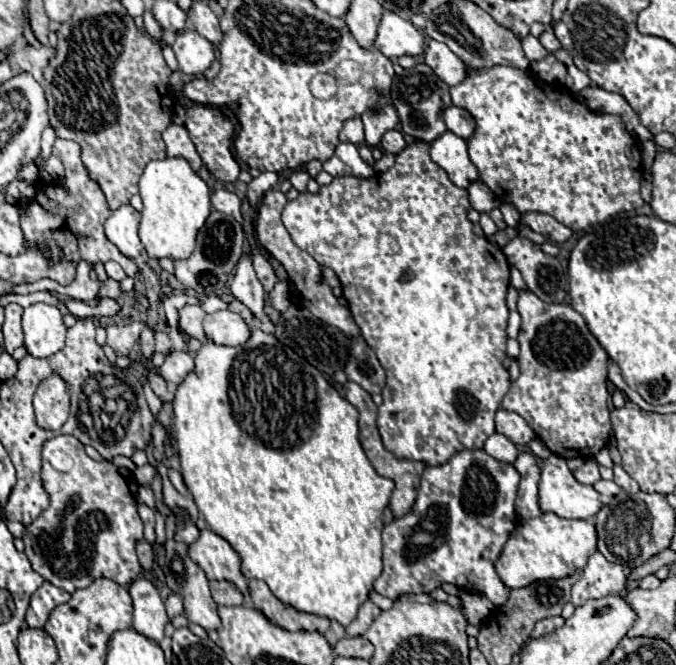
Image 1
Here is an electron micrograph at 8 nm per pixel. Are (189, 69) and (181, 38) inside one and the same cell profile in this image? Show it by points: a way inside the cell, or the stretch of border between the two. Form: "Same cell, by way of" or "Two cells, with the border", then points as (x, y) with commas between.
Same cell, by way of (190, 69), (192, 51)

